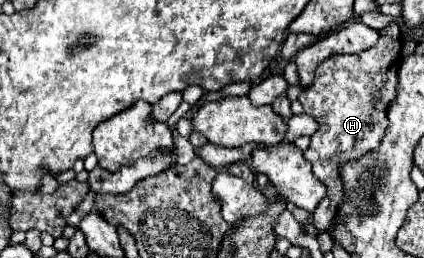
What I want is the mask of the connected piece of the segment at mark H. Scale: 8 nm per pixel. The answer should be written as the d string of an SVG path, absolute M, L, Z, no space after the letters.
M390 24L380 30L380 40L376 46L360 54L336 54L324 60L316 68L316 78L312 86L302 88L298 102L304 106L304 114L310 114L318 122L318 130L310 136L310 146L304 152L304 158L312 164L312 172L320 178L328 194L318 204L314 224L318 232L324 232L340 202L344 200L344 184L340 180L340 166L362 158L364 154L378 150L384 132L388 128L388 106L396 98L398 88L398 70L402 62L402 32L398 24Z

